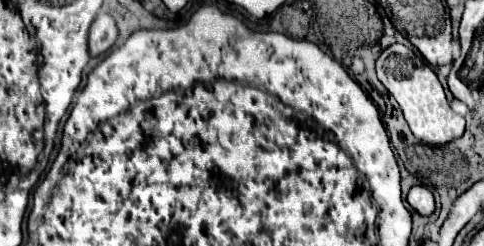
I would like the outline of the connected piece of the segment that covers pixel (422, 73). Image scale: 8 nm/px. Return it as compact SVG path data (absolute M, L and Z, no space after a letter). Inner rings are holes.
M393 43L385 47L377 57L377 77L403 109L405 121L419 141L429 145L445 145L463 135L465 119L453 113L435 71L423 61L423 57L415 49L403 43Z

